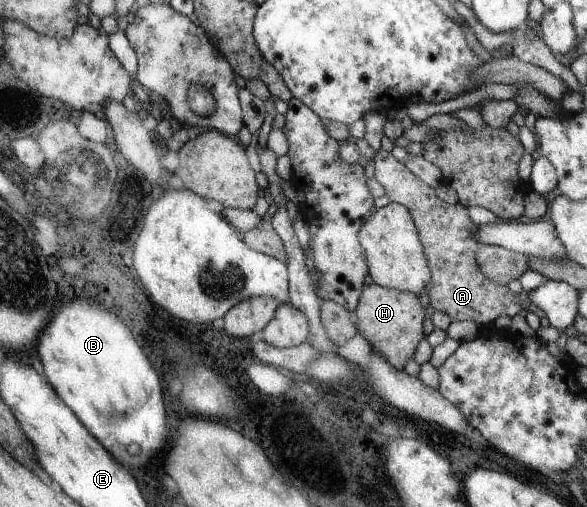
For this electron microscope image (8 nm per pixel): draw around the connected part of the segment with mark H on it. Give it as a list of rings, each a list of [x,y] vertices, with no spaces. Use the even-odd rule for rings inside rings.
[[[364,285],[361,303],[355,310],[359,332],[394,366],[401,370],[408,360],[413,359],[417,344],[423,340],[423,322],[425,308],[421,306],[415,293],[382,287],[381,285]]]

